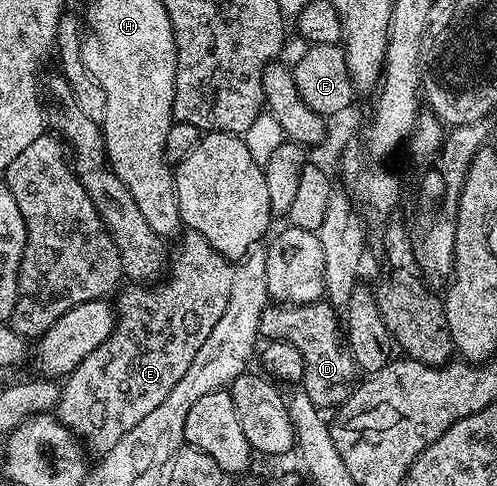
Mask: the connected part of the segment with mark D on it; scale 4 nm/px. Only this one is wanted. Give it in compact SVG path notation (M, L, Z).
M326 300L310 302L304 306L290 304L268 304L261 312L259 333L264 339L272 342L288 342L301 352L305 360L305 376L301 389L320 408L338 408L351 395L356 385L357 367L344 335L341 333L341 322L335 319L336 307Z

